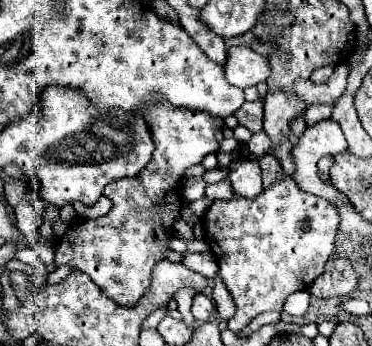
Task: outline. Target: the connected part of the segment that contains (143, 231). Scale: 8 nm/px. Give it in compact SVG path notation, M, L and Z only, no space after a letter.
M158 98L154 106L140 106L140 114L142 118L146 118L156 146L152 160L146 164L146 170L142 170L142 174L136 174L134 178L124 178L106 186L102 194L112 200L112 210L106 216L84 220L78 226L74 222L70 230L66 230L64 236L58 240L54 250L56 268L70 266L72 270L86 272L88 276L92 276L98 288L120 306L134 306L150 288L152 268L156 262L166 258L166 250L170 248L170 238L172 238L172 226L180 220L180 208L182 208L180 188L182 188L184 172L190 166L200 164L206 154L218 152L220 144L216 142L214 134L216 130L224 128L224 118L206 114L204 110L186 110L186 108L170 106L170 102L162 102L162 98Z

